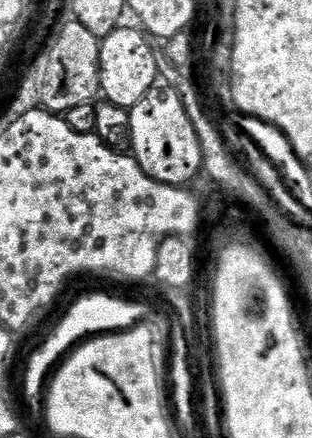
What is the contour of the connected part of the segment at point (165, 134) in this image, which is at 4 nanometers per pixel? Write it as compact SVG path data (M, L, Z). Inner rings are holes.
M165 85L152 87L138 105L129 110L131 154L151 179L185 186L201 172L201 144L194 125L176 91Z

